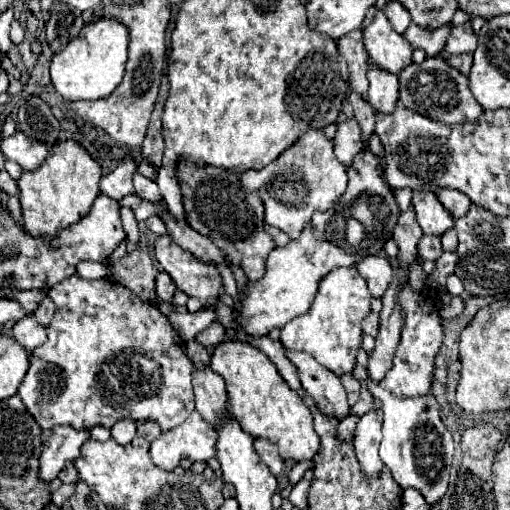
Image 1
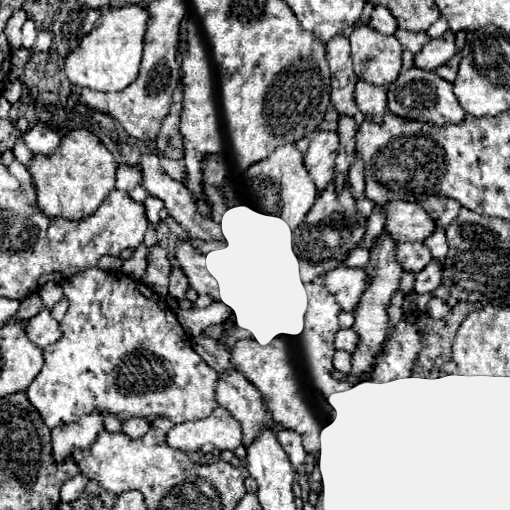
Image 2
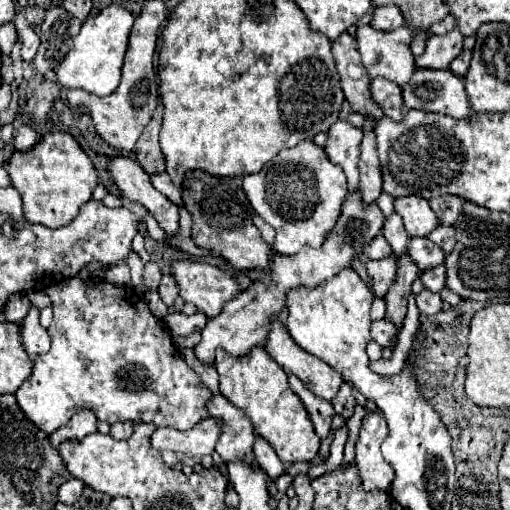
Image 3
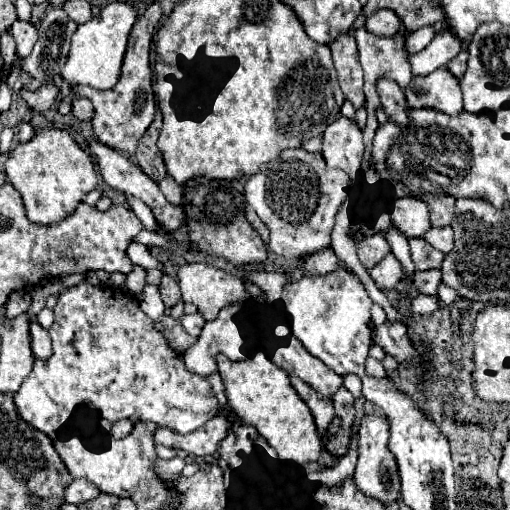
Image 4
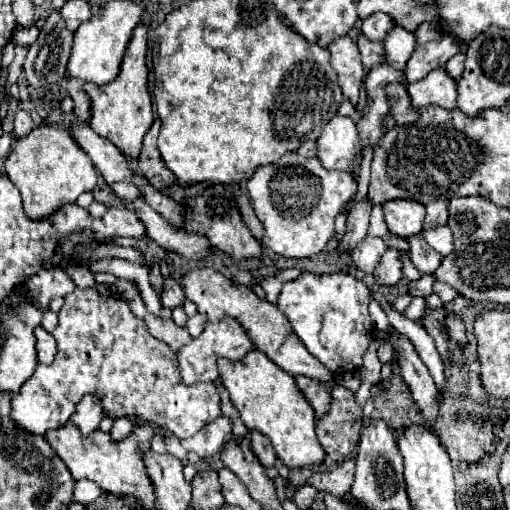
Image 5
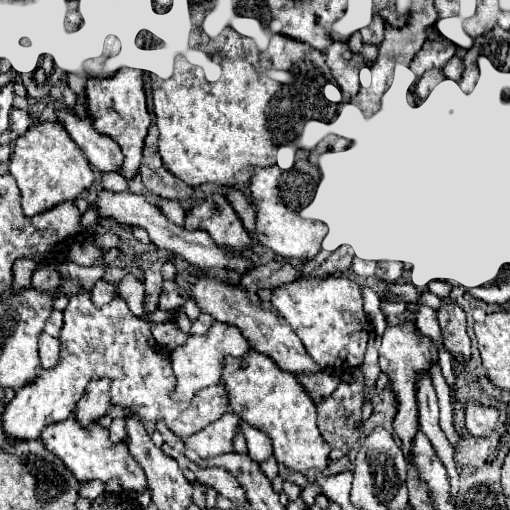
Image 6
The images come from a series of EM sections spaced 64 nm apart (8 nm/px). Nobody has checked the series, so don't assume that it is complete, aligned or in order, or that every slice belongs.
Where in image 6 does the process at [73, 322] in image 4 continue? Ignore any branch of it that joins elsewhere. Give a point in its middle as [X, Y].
[108, 343]

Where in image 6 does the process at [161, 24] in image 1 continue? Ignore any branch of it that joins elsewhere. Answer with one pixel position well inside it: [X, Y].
[117, 106]

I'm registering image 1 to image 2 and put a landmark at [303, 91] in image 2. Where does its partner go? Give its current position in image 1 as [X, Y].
[317, 85]

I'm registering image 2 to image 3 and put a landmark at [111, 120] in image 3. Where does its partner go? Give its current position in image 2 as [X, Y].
[128, 113]

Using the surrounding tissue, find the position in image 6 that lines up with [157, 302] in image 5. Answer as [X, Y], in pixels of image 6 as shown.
[157, 302]

